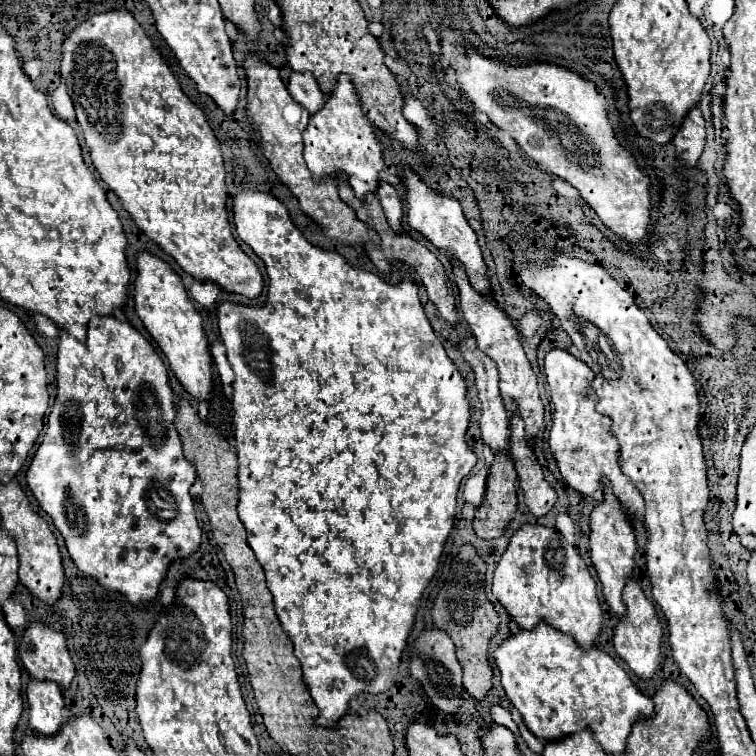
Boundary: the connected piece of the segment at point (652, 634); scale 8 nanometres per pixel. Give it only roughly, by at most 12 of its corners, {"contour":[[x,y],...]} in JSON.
{"contour":[[629,579],[615,653],[641,679],[661,665],[655,607]]}

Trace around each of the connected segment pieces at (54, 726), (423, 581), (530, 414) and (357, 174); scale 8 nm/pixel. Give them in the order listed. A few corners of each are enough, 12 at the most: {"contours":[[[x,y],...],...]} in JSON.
{"contours":[[[53,681],[27,687],[29,723],[39,735],[55,735],[65,701]],[[249,189],[237,513],[335,727],[477,463],[411,279]],[[453,259],[463,317],[477,347],[497,363],[505,407],[543,425],[535,373],[519,331],[471,287]],[[349,75],[303,133],[313,177],[377,193],[385,167]]]}

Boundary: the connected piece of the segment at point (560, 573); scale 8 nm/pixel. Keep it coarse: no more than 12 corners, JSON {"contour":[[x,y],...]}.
{"contour":[[523,525],[491,591],[519,629],[543,621],[585,651],[597,585],[555,529]]}

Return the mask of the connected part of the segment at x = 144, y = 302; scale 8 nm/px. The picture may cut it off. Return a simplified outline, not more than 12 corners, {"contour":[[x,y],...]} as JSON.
{"contour":[[137,255],[135,311],[185,391],[213,397],[213,357],[181,277]]}

